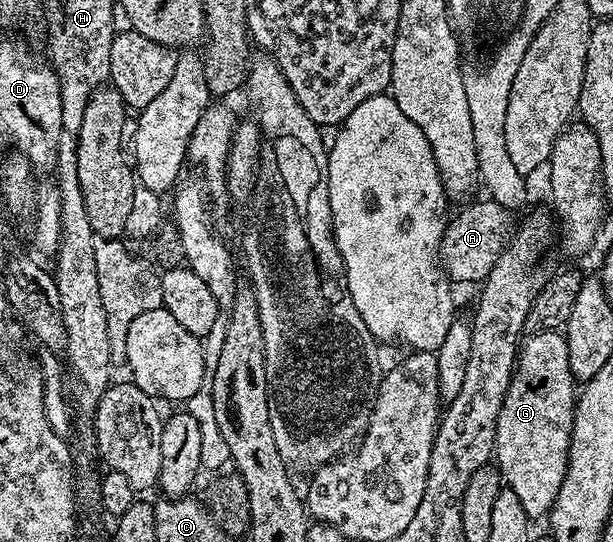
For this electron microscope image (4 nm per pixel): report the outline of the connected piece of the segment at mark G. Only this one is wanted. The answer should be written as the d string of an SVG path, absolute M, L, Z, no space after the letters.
M557 330L526 335L519 363L513 369L509 389L499 410L493 446L501 479L511 490L515 490L515 494L519 494L519 502L523 502L523 510L527 510L530 521L537 522L540 516L541 519L548 517L559 494L559 486L563 486L569 465L569 447L573 441L573 409L577 406L578 395L579 384L571 374L564 335Z

